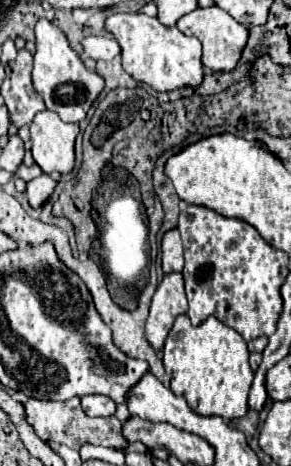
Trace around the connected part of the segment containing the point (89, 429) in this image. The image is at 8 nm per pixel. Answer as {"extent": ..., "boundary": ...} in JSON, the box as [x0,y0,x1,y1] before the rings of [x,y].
{"extent":[25,398,129,450],"boundary":[[[71,398],[65,402],[51,402],[51,400],[27,400],[25,402],[25,412],[27,412],[27,422],[35,428],[37,436],[45,442],[57,442],[57,444],[67,444],[73,450],[79,450],[83,444],[99,444],[107,446],[113,450],[125,450],[129,442],[121,434],[121,422],[115,416],[109,418],[89,418],[81,410],[79,398]]]}

